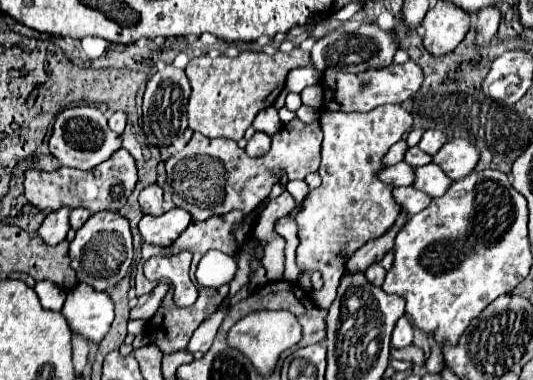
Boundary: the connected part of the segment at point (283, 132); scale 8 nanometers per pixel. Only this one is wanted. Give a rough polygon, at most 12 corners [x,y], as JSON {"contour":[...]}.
{"contour":[[298,117],[248,157],[194,133],[164,163],[192,221],[248,215],[288,171],[318,171],[322,133]]}

